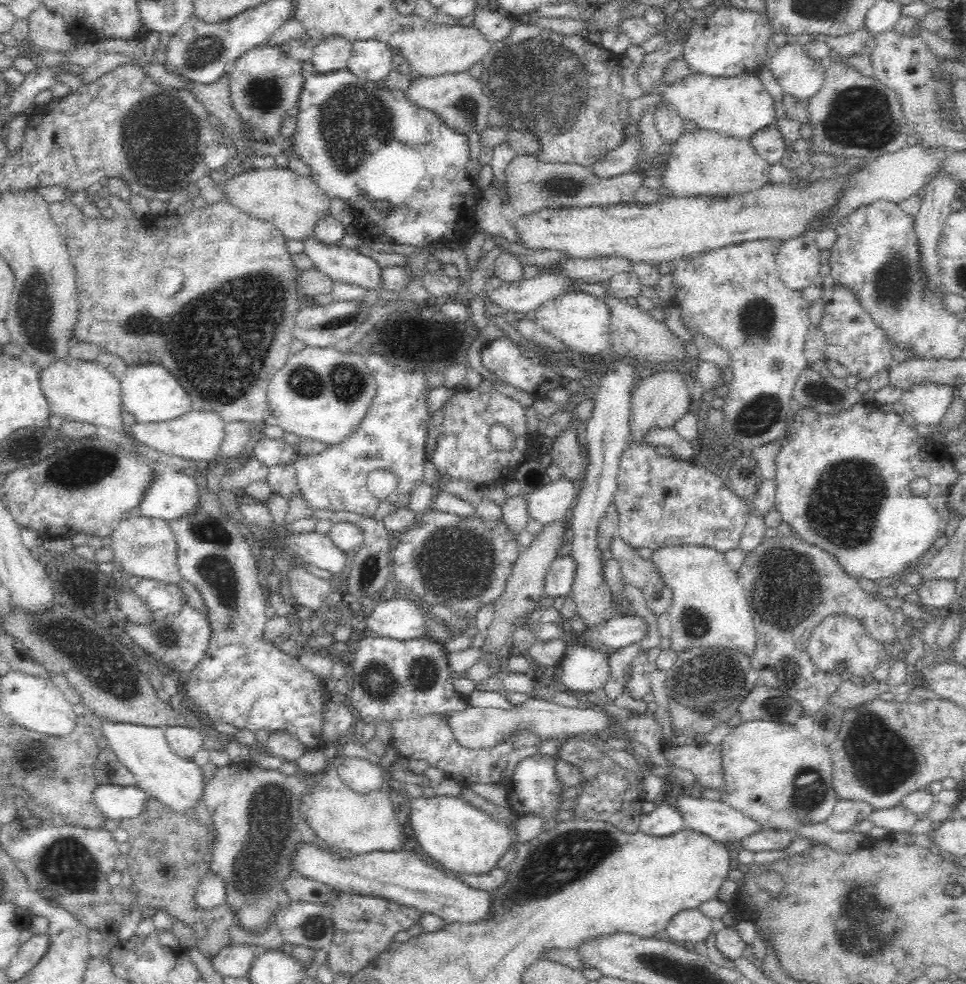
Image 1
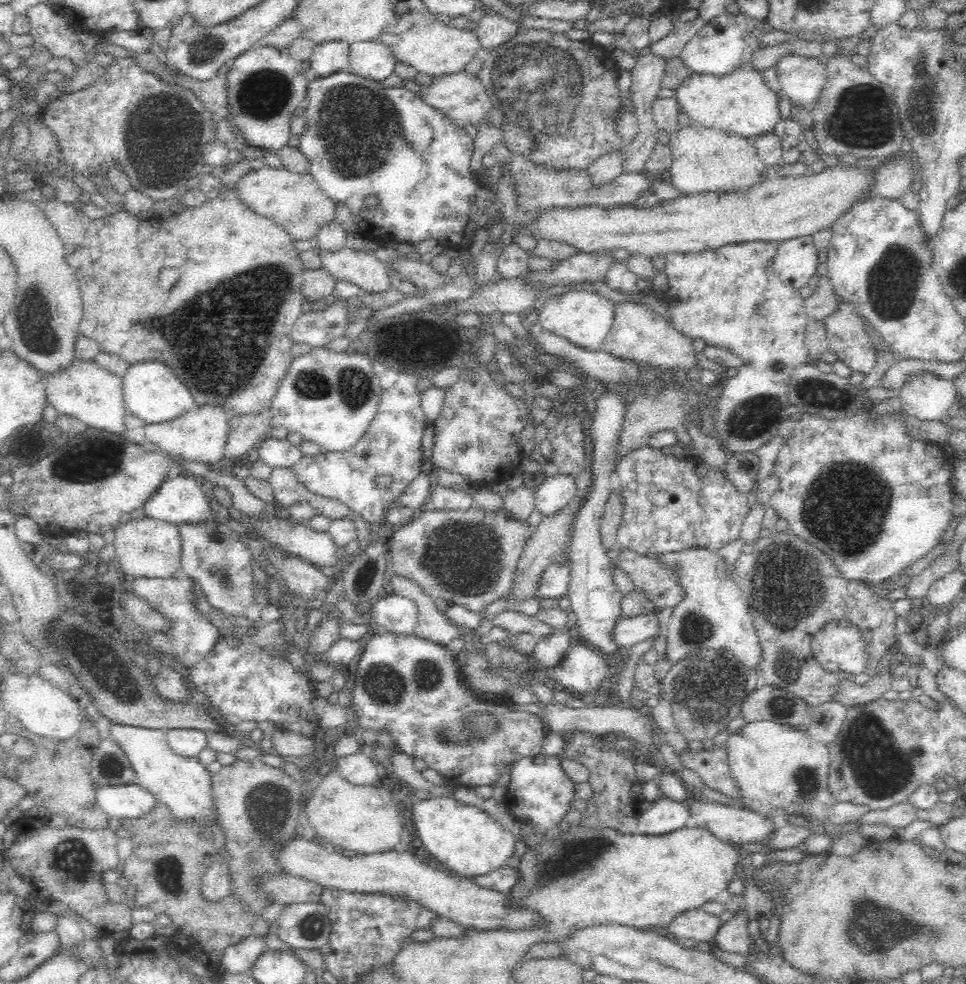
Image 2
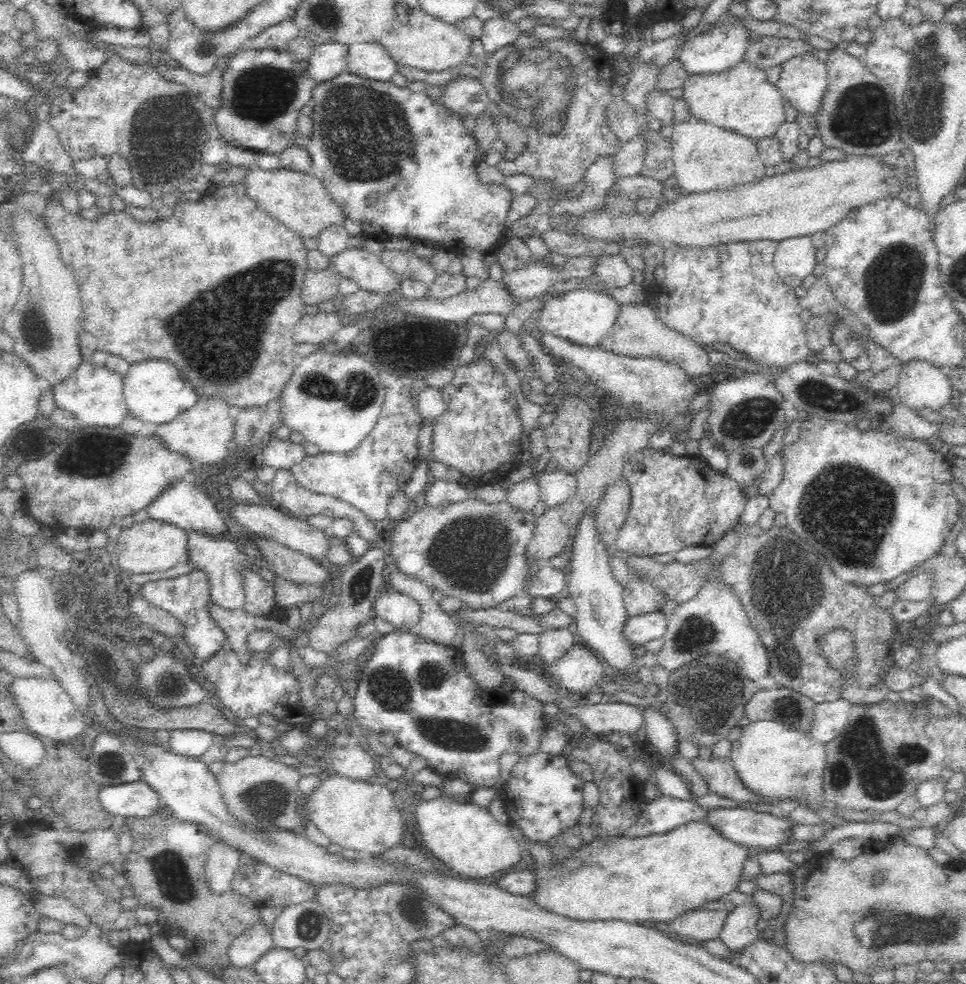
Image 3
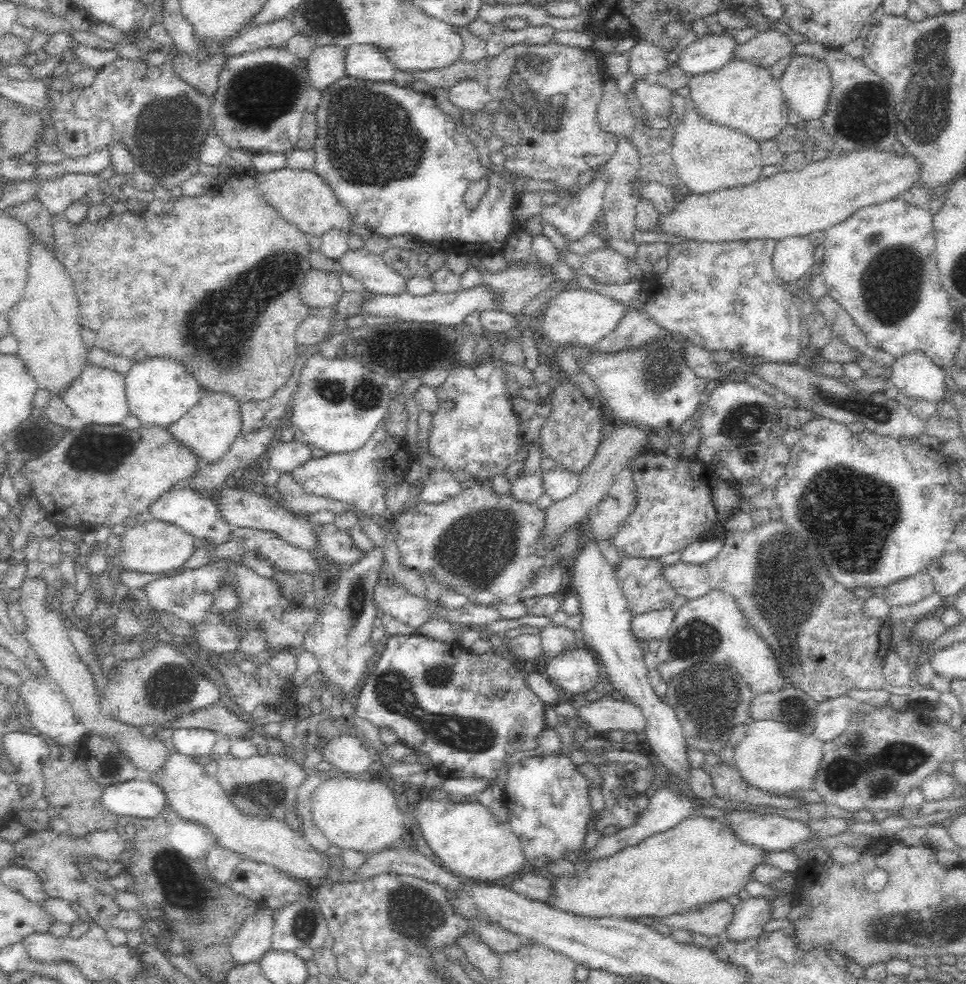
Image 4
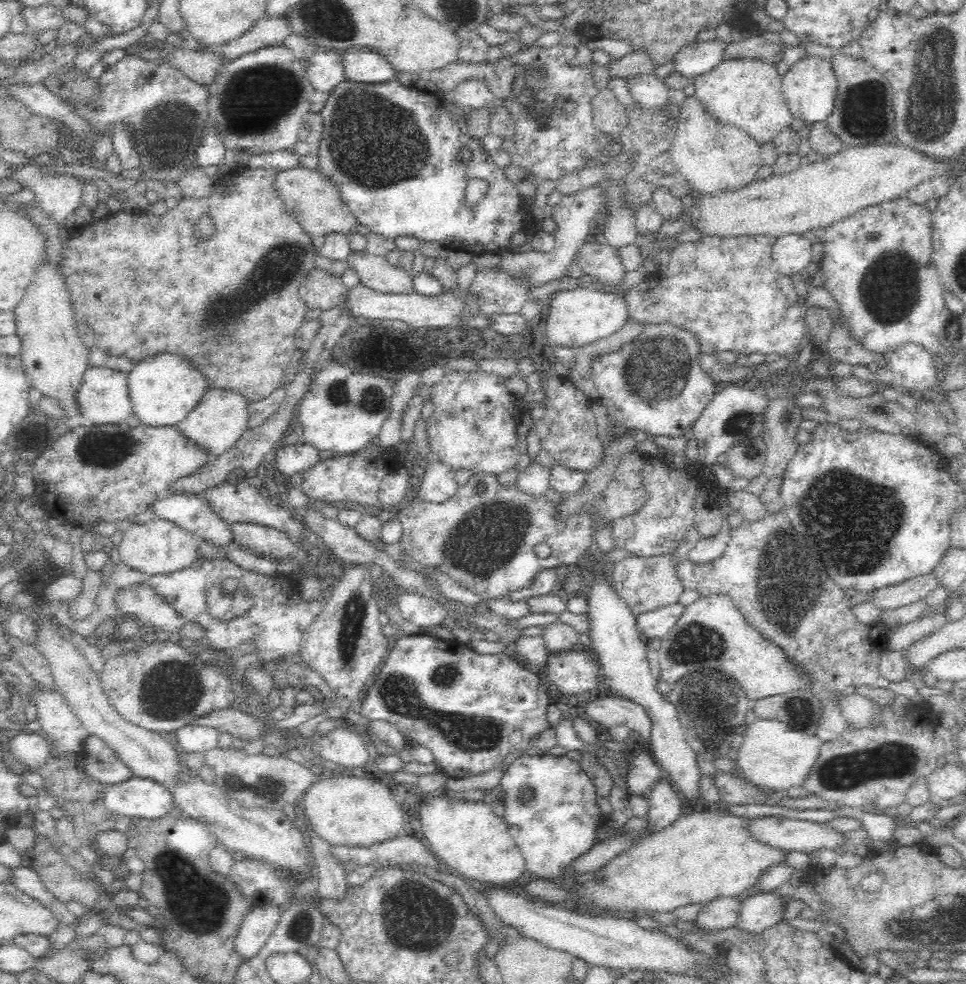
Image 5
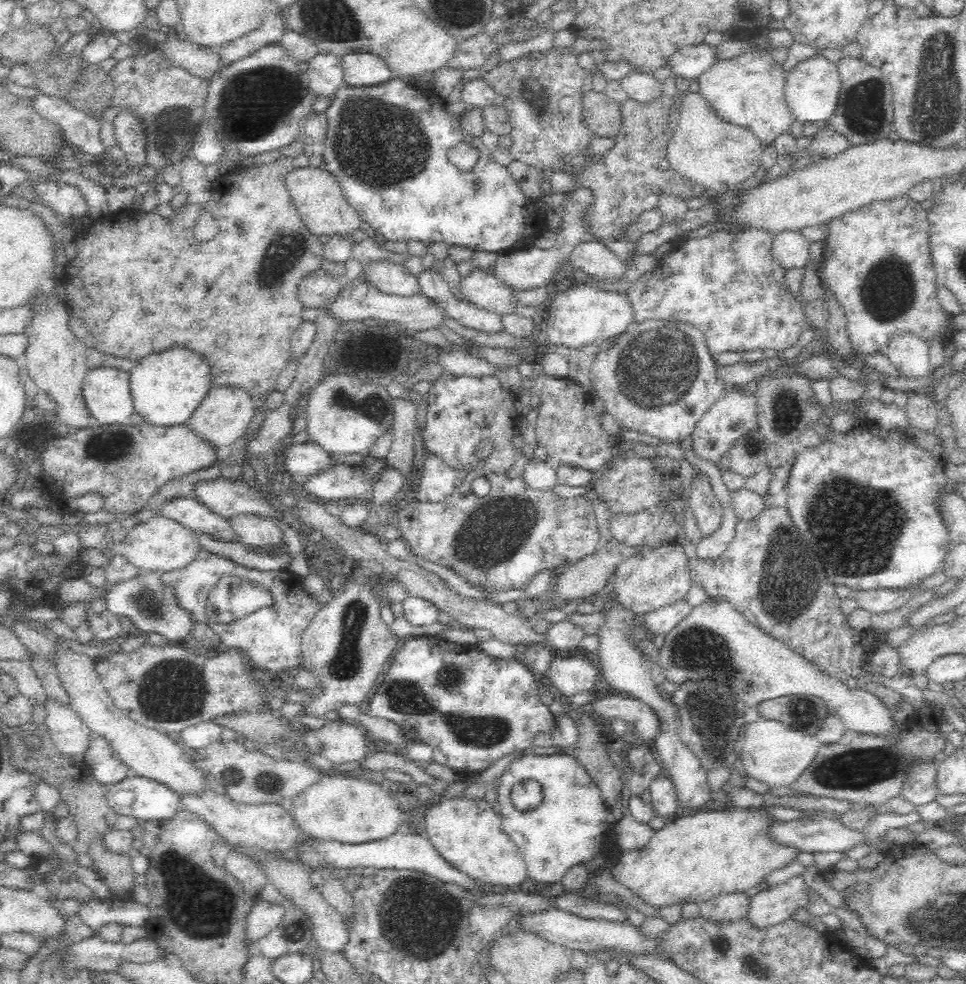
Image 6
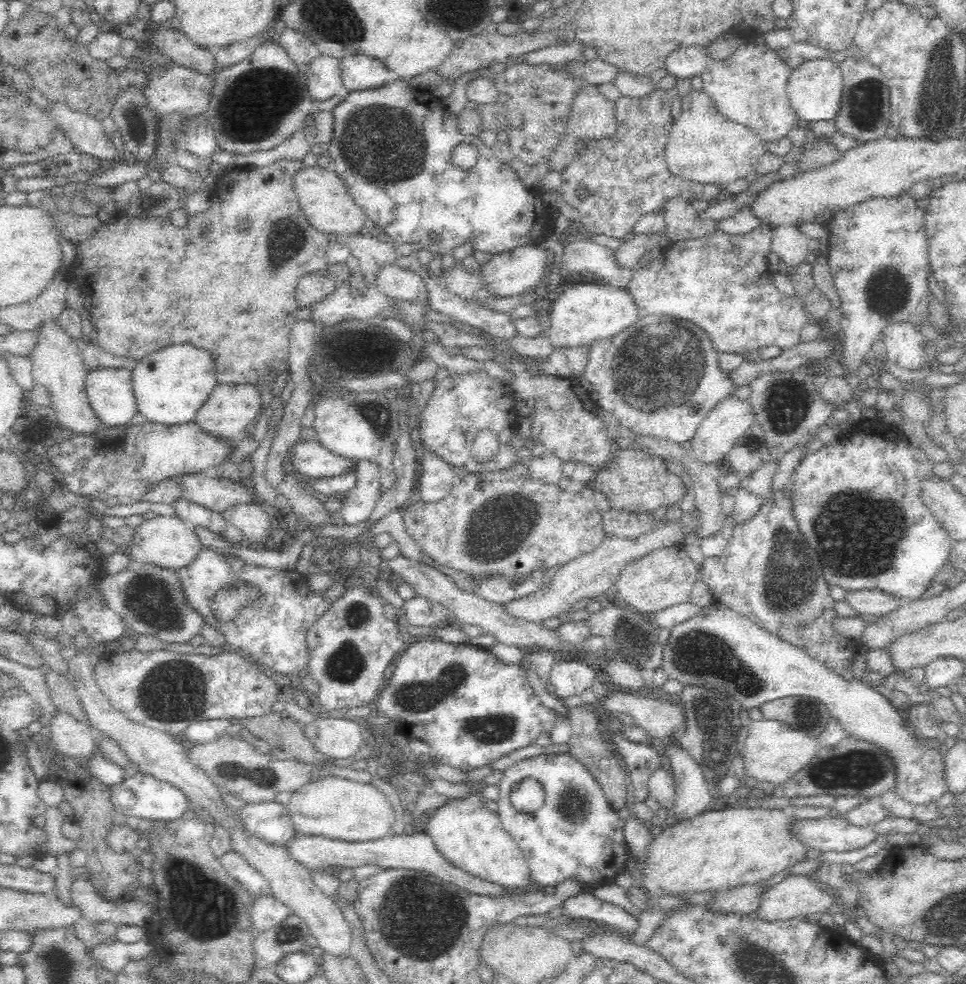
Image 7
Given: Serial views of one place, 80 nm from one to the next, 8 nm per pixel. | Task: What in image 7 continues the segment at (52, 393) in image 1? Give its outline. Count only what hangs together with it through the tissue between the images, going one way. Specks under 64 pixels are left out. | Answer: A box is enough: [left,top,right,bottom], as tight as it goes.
[85,368,138,427]

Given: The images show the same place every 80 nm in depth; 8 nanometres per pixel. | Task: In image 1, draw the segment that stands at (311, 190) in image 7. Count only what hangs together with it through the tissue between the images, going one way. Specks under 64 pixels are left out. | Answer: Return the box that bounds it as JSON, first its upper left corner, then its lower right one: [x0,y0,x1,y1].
[225,167,331,241]

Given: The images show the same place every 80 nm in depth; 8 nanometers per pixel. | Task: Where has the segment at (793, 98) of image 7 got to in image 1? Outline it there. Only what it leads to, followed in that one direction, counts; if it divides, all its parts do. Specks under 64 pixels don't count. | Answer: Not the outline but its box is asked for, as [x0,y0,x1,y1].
[769,43,825,104]

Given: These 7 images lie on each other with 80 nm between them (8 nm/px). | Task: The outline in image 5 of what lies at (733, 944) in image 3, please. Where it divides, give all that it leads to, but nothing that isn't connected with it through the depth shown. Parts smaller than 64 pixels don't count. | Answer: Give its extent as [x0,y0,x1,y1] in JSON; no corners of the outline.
[738,890,792,932]

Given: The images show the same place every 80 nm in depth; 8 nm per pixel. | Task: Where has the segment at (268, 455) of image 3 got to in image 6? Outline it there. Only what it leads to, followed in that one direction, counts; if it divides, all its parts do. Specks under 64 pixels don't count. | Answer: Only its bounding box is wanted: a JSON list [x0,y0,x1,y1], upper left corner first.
[284,440,342,478]

